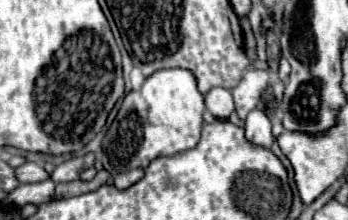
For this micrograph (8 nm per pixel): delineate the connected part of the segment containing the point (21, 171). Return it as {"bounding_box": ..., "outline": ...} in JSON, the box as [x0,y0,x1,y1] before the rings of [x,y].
{"bounding_box":[16,162,50,184],"outline":[[[26,162],[16,168],[16,178],[20,180],[20,184],[28,184],[28,182],[44,182],[50,178],[50,174],[40,164]]]}

